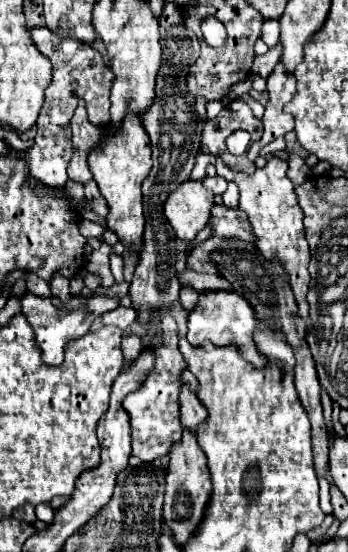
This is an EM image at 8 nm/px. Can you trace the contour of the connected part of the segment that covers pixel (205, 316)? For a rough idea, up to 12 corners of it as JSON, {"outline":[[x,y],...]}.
{"outline":[[204,291],[188,315],[194,347],[236,345],[246,361],[266,359],[252,339],[258,321],[232,291]]}

